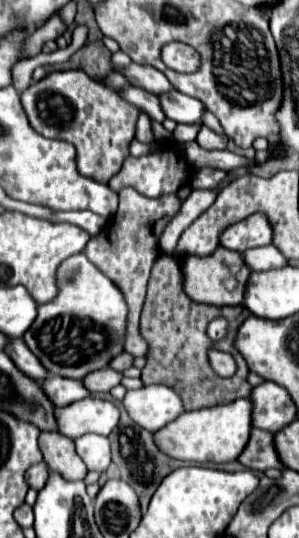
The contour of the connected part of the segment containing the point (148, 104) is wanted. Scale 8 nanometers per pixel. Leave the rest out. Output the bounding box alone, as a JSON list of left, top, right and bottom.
[119,85,165,123]

